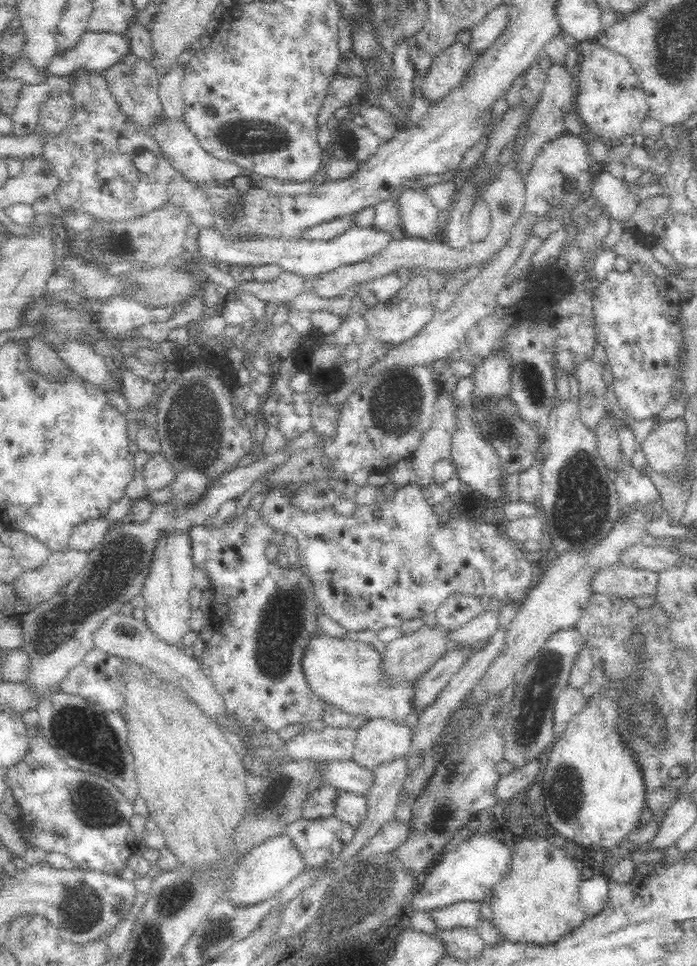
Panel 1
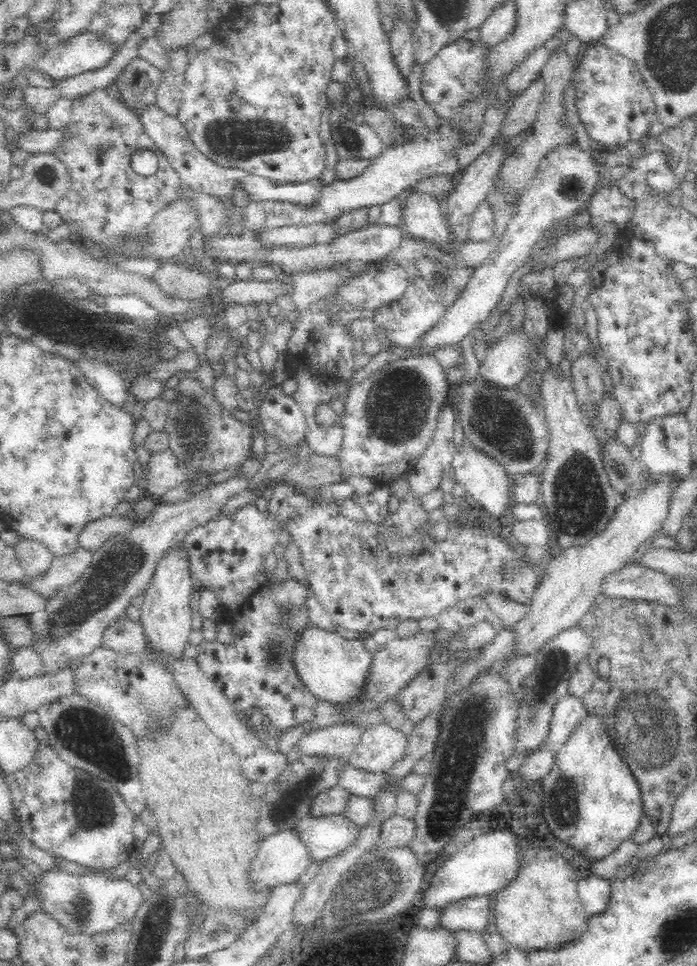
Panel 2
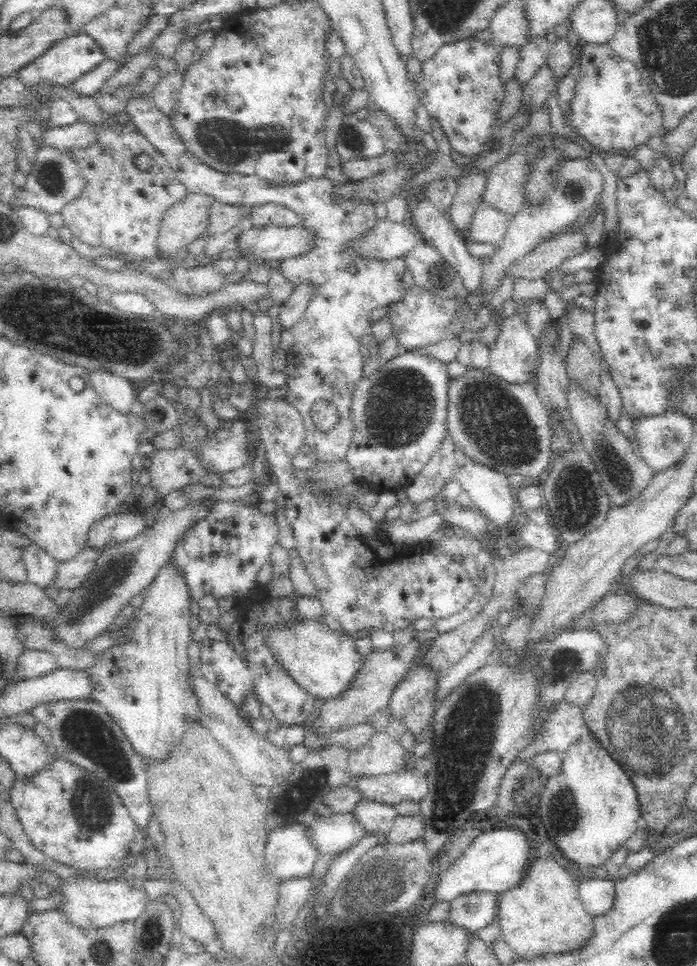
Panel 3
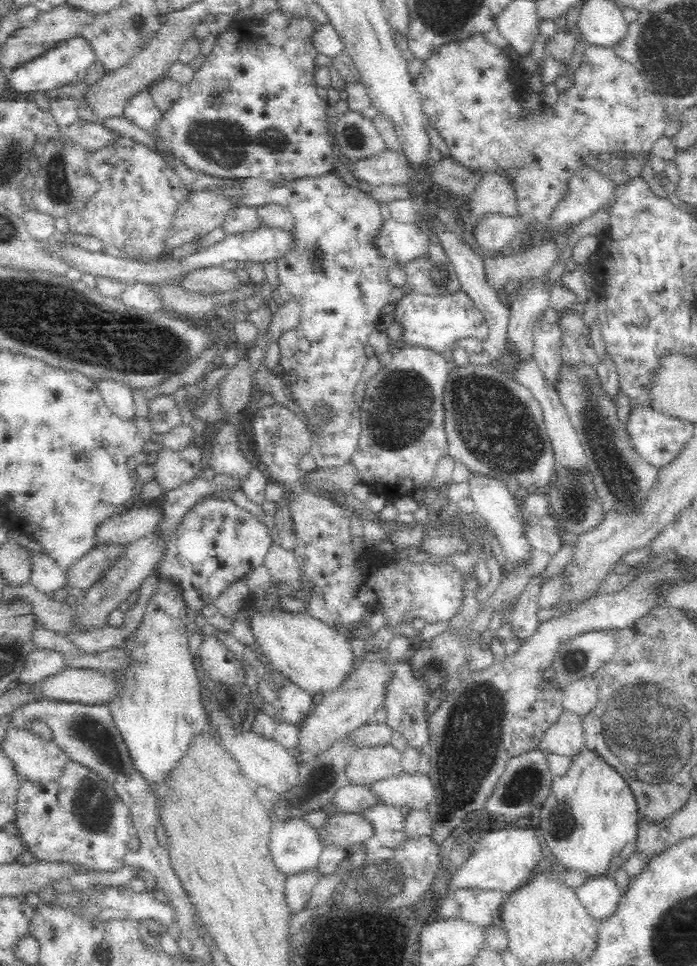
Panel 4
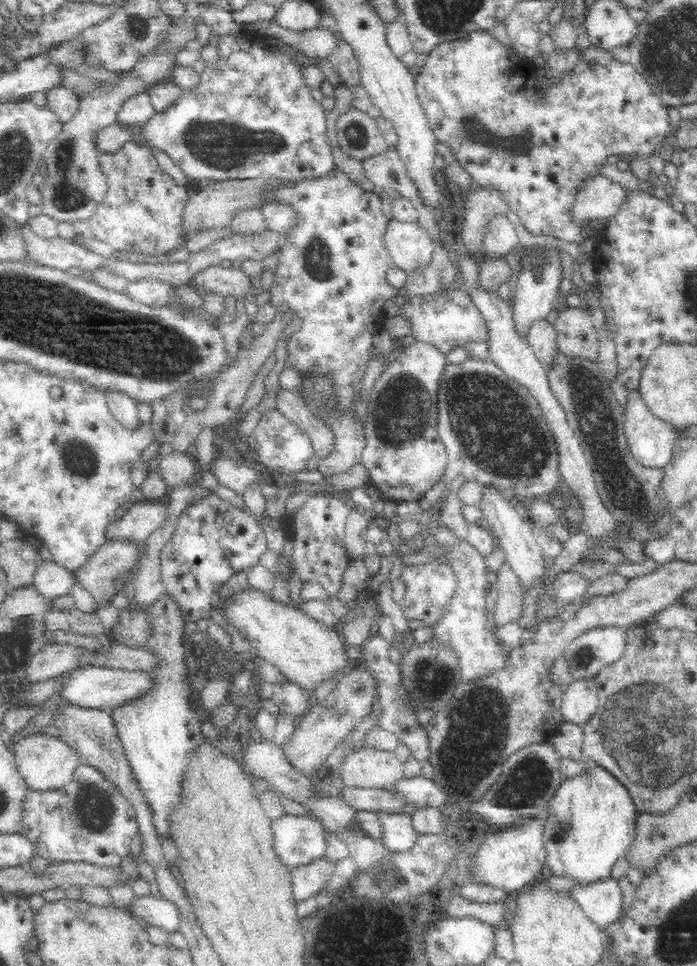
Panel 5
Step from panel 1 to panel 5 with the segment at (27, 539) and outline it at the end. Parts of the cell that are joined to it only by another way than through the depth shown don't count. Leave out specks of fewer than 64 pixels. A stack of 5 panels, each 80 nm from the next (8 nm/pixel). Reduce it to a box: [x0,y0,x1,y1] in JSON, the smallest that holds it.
[31,560,75,600]

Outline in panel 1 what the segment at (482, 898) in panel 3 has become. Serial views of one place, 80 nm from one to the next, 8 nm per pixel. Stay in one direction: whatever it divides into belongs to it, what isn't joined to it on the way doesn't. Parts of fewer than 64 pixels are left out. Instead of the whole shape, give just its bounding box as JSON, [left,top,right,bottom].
[427,902,482,930]

